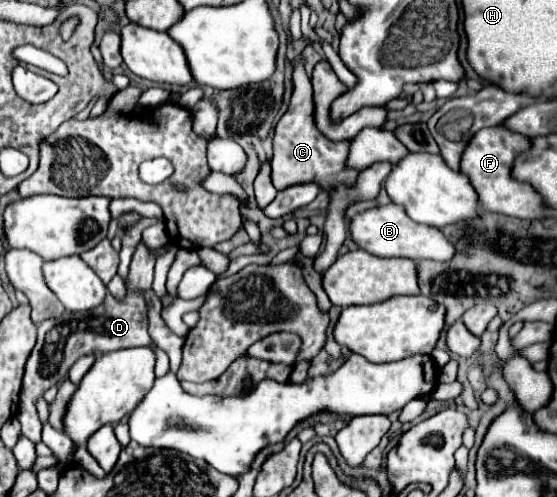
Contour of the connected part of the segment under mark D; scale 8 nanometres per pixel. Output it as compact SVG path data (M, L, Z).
M140 242L134 250L132 264L130 264L130 290L122 302L114 300L110 294L106 294L104 302L92 310L86 312L64 312L58 318L48 318L38 326L38 342L26 362L24 372L24 386L20 392L20 410L18 420L22 424L22 434L26 434L32 442L40 442L42 422L36 414L36 398L42 396L50 386L62 382L62 378L68 378L70 366L84 354L96 354L102 356L112 350L120 348L138 348L148 346L150 334L148 334L148 306L138 294L138 290L146 290L152 286L154 280L154 264L156 256L152 250Z

